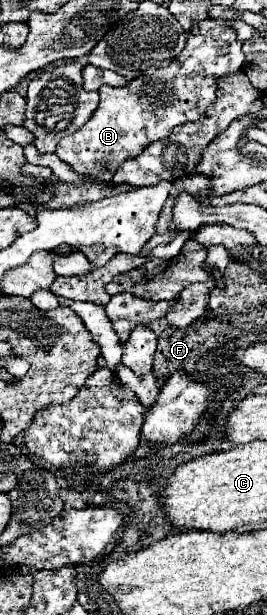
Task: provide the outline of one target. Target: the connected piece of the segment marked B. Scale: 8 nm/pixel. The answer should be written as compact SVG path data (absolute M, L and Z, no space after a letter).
M206 18L198 24L196 32L192 36L188 36L186 48L176 58L176 62L172 62L168 68L160 68L152 76L140 76L122 88L102 86L98 90L100 92L98 110L78 132L62 138L62 142L56 148L56 154L62 162L72 166L74 172L92 176L100 182L112 182L114 172L118 170L118 166L124 160L136 158L152 142L168 138L168 134L172 132L174 126L180 126L180 124L186 124L192 120L200 120L204 110L216 100L216 80L228 72L238 72L242 68L242 64L244 64L242 42L236 40L236 30L232 30L232 26L228 26L228 22Z

